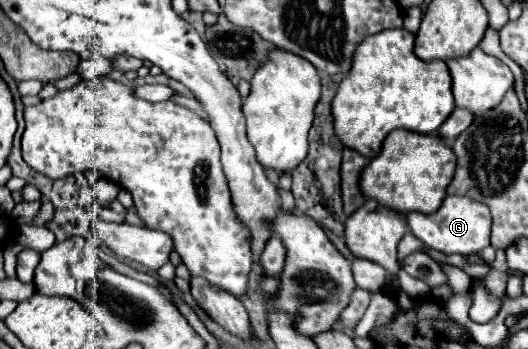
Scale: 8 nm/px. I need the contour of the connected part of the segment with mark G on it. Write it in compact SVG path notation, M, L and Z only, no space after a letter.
M447 196L441 204L441 208L433 214L421 214L421 212L411 212L407 214L407 224L411 232L423 240L429 248L443 252L443 254L475 254L489 246L489 234L491 234L491 216L489 208L485 204L469 200L465 196Z

